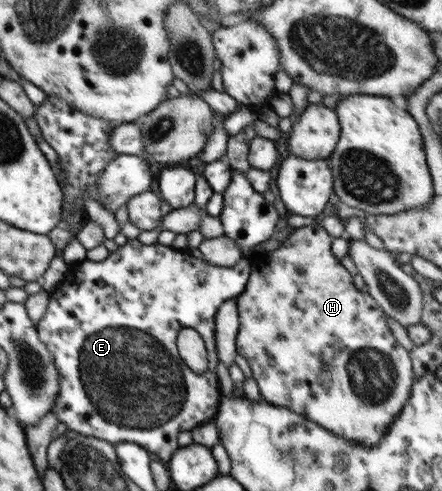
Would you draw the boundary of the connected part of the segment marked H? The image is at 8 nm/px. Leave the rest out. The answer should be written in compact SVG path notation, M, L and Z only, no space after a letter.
M303 226L295 228L286 240L276 250L266 254L266 269L263 272L265 281L253 281L253 271L251 272L251 281L247 282L242 292L236 297L239 316L239 331L236 335L236 353L240 353L247 359L251 370L252 379L258 385L262 400L273 405L282 406L295 413L301 413L311 422L315 421L317 425L323 425L323 429L345 437L351 444L357 445L375 445L381 442L383 436L389 431L393 419L400 414L401 409L408 403L411 389L414 383L414 372L412 369L412 358L410 352L405 350L397 339L393 336L391 329L387 326L387 318L384 317L384 311L378 306L378 303L368 294L355 288L353 276L341 264L333 252L331 252L331 242L334 237L329 235L323 226Z

